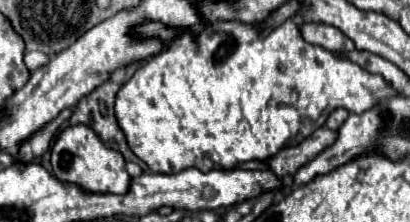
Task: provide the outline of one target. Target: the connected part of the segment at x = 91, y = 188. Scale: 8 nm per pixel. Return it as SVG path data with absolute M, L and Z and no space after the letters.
M85 124L69 126L59 134L51 148L51 166L57 180L77 184L83 192L89 194L127 194L131 186L131 176L125 170L123 156L105 148L101 140L97 140L97 134Z

